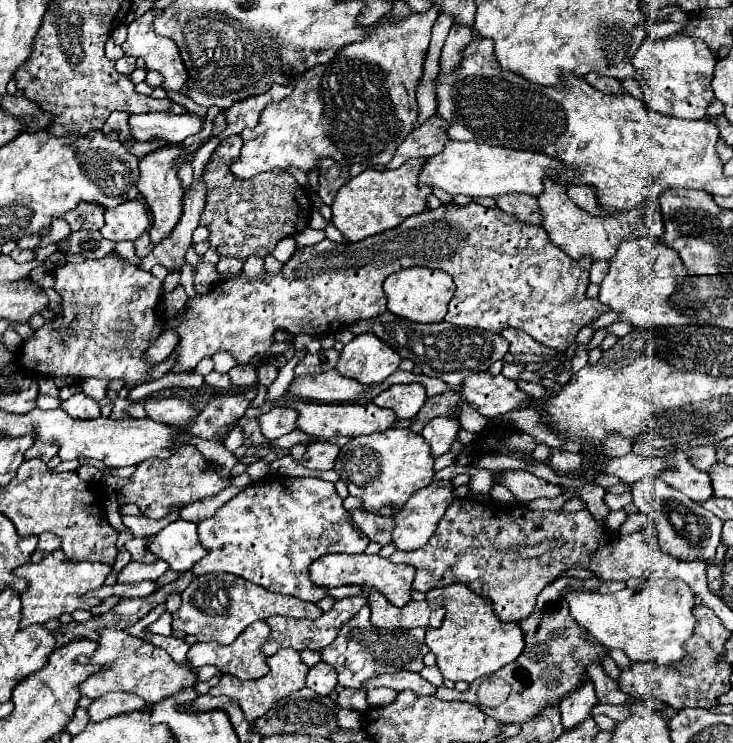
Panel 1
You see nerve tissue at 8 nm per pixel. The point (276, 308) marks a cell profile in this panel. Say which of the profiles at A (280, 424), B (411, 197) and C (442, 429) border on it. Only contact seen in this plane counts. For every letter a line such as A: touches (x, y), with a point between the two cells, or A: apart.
A: apart
B: touches (387, 230)
C: apart

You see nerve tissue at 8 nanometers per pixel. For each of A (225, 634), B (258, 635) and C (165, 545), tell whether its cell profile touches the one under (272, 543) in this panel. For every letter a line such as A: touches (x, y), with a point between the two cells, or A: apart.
A: touches (258, 584)
B: apart
C: touches (201, 545)

